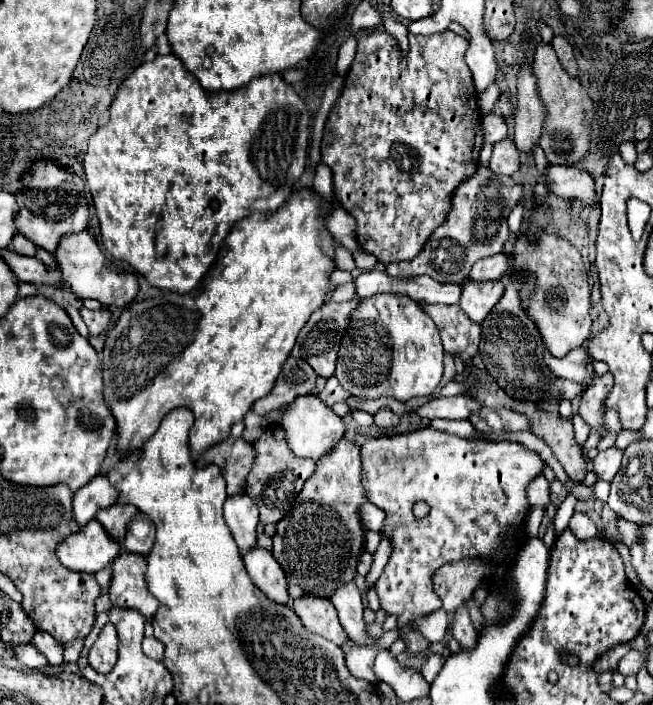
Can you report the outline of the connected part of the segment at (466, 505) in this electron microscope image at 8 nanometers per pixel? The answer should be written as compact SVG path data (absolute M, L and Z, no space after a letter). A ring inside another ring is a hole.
M419 428L405 434L395 434L395 436L367 438L361 446L361 462L363 462L361 482L365 488L365 496L369 502L383 508L383 512L387 514L385 528L381 528L381 536L389 538L391 548L393 548L389 562L375 584L375 590L379 596L381 610L397 616L399 638L407 644L405 652L417 656L429 648L429 640L425 640L417 630L413 630L413 624L417 618L429 616L431 612L443 606L441 598L433 592L433 582L431 582L433 574L443 564L451 564L459 560L473 560L473 558L491 562L493 572L487 576L487 582L489 582L487 600L481 606L481 614L485 618L485 624L497 624L509 618L509 612L513 612L517 600L515 600L515 592L505 588L505 582L507 582L507 572L517 558L517 552L527 540L527 536L523 536L525 532L521 532L523 526L519 526L519 524L525 524L525 518L529 512L525 488L533 480L533 476L539 476L543 472L545 462L535 452L531 452L529 448L517 442L467 440L455 434L439 432L435 428ZM419 500L427 502L431 508L427 518L423 520L417 520L413 516L413 504Z

